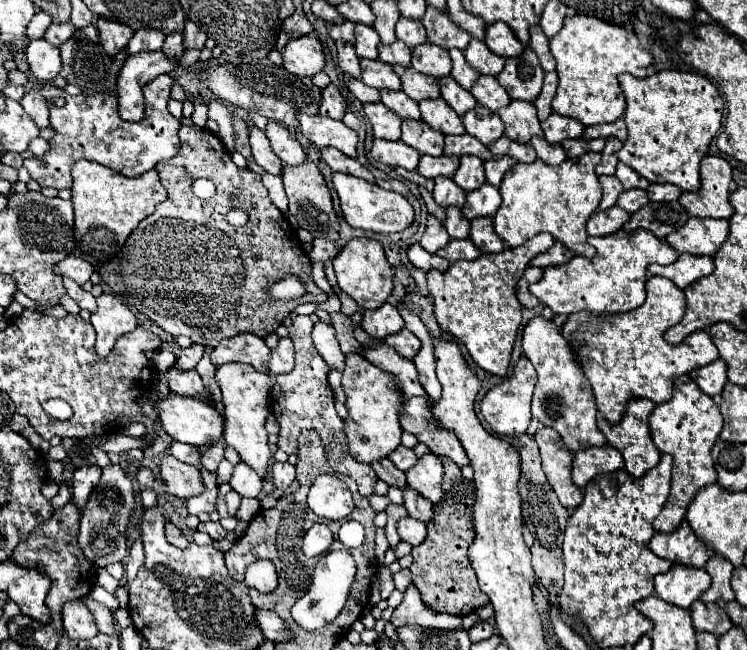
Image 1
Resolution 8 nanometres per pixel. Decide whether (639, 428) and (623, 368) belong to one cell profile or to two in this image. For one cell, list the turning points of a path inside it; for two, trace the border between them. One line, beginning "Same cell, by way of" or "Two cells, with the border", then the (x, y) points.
Two cells, with the border (599, 415), (607, 419), (610, 424), (616, 425), (621, 422), (629, 401), (643, 398), (650, 399), (656, 404)

